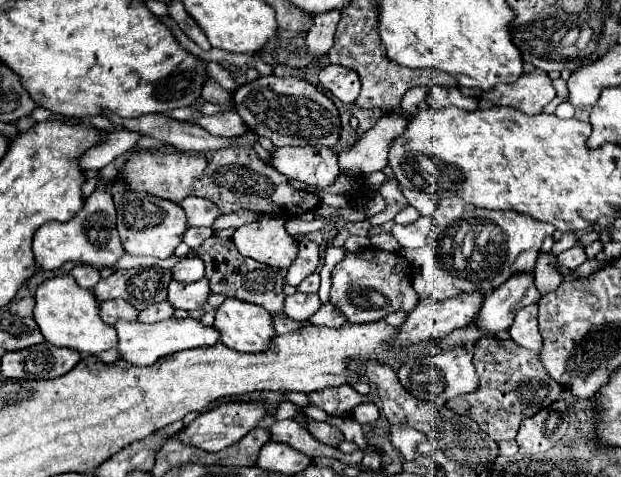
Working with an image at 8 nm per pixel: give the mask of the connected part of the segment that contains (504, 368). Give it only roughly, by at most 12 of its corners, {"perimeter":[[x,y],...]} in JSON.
{"perimeter":[[478,340],[480,388],[448,400],[496,442],[560,400],[536,352]]}

